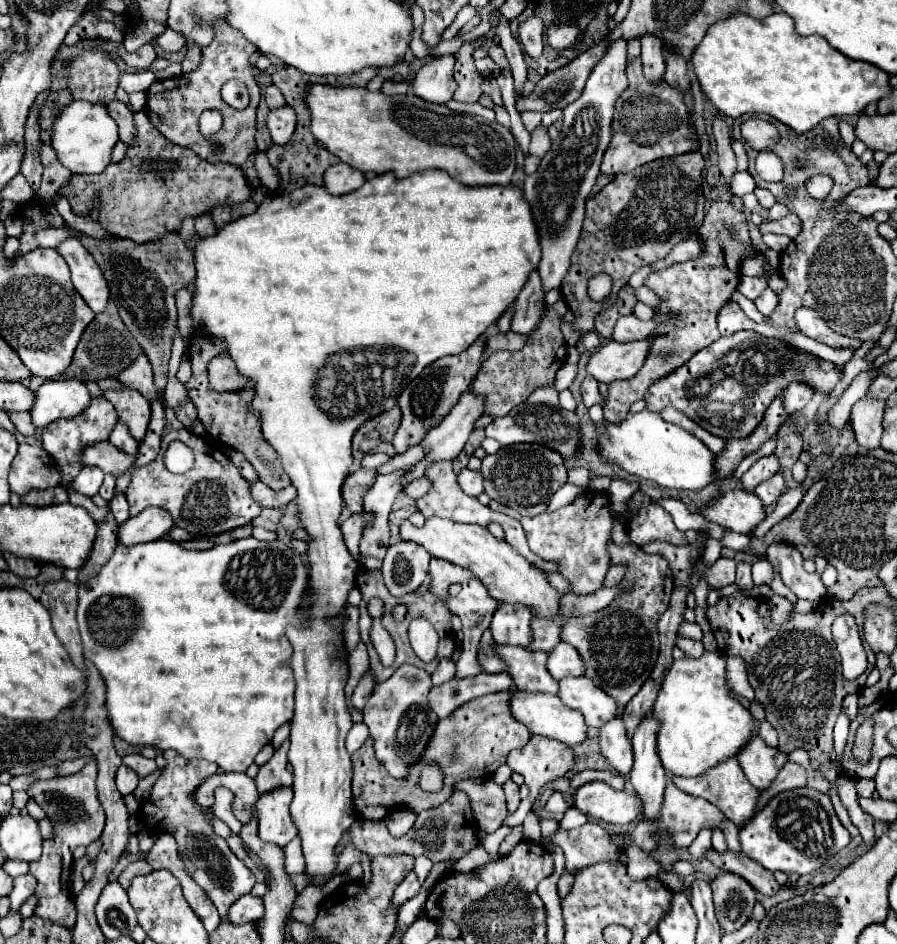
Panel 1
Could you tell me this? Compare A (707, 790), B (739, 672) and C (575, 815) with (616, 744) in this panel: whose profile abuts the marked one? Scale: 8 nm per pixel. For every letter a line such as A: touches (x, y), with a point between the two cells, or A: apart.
A: apart
B: apart
C: apart

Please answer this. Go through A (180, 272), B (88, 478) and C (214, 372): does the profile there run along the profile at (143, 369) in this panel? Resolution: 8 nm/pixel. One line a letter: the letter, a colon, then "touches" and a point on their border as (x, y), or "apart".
A: touches (153, 373)
B: apart
C: apart

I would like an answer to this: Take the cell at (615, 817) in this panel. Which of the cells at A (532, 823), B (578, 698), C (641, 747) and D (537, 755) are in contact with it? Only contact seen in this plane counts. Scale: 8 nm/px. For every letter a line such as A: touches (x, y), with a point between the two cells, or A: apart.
A: apart
B: apart
C: touches (641, 799)
D: apart

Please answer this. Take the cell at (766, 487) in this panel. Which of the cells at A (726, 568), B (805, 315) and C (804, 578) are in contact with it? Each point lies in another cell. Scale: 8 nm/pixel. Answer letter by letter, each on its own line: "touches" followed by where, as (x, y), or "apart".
A: apart
B: apart
C: apart

